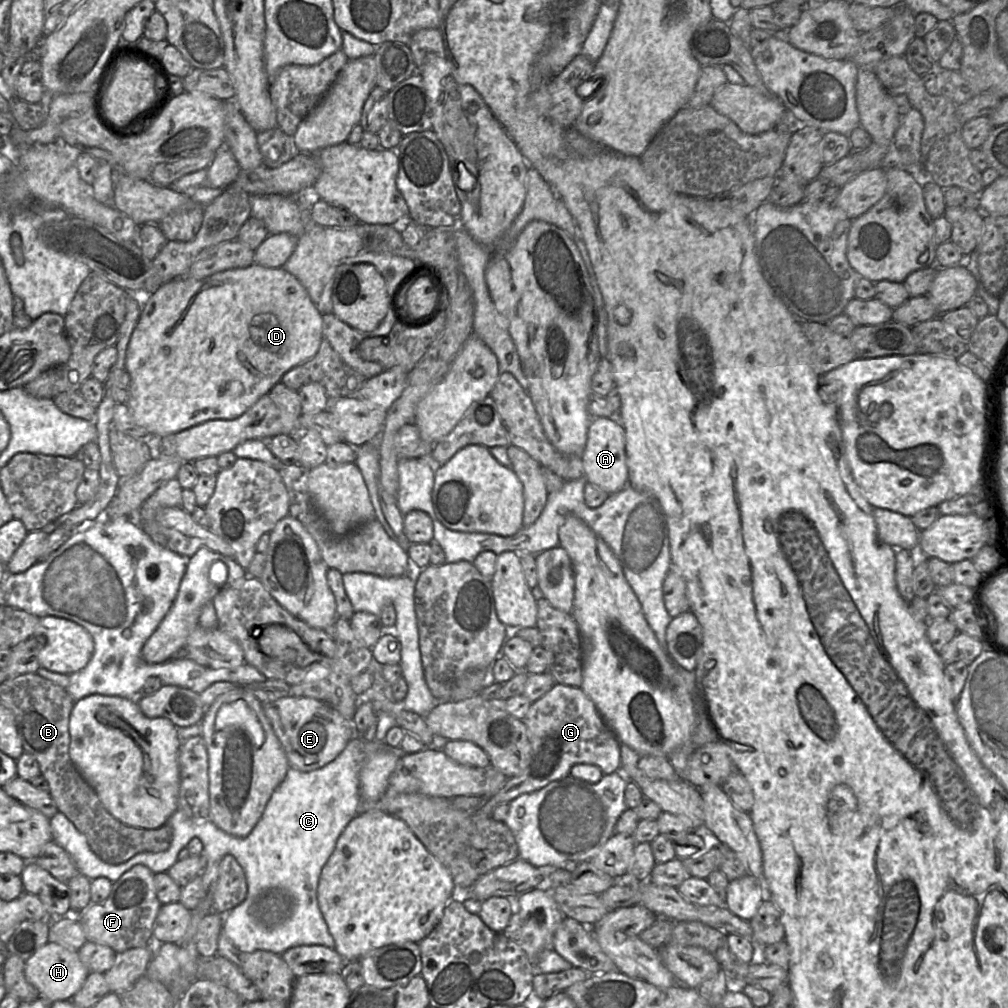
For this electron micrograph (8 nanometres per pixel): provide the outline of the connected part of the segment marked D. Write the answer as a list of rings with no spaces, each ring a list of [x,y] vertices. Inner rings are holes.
[[[256,263],[243,268],[217,272],[204,279],[177,277],[164,283],[155,293],[142,298],[140,318],[130,338],[125,369],[130,376],[130,396],[127,406],[135,423],[144,427],[153,439],[175,434],[210,420],[234,420],[244,414],[261,397],[268,395],[284,374],[309,361],[318,352],[323,340],[322,314],[298,279],[281,268],[268,268]]]

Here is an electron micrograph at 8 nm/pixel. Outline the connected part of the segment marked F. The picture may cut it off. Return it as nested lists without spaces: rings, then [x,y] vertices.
[[[136,865],[113,883],[105,901],[90,903],[81,913],[73,914],[79,919],[87,941],[108,946],[116,953],[153,945],[154,922],[162,906],[156,894],[154,877],[148,867]]]

